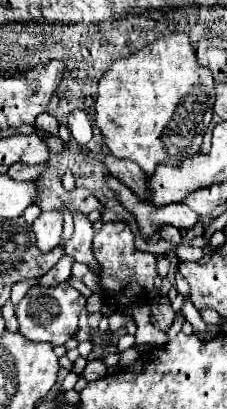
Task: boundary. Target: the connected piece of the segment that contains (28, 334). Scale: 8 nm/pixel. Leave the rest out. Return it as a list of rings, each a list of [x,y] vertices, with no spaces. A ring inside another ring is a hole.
[[[60,283],[58,287],[34,285],[28,289],[26,297],[16,307],[16,319],[20,333],[34,343],[64,345],[78,331],[78,313],[86,305],[86,297],[78,293],[70,283]]]

